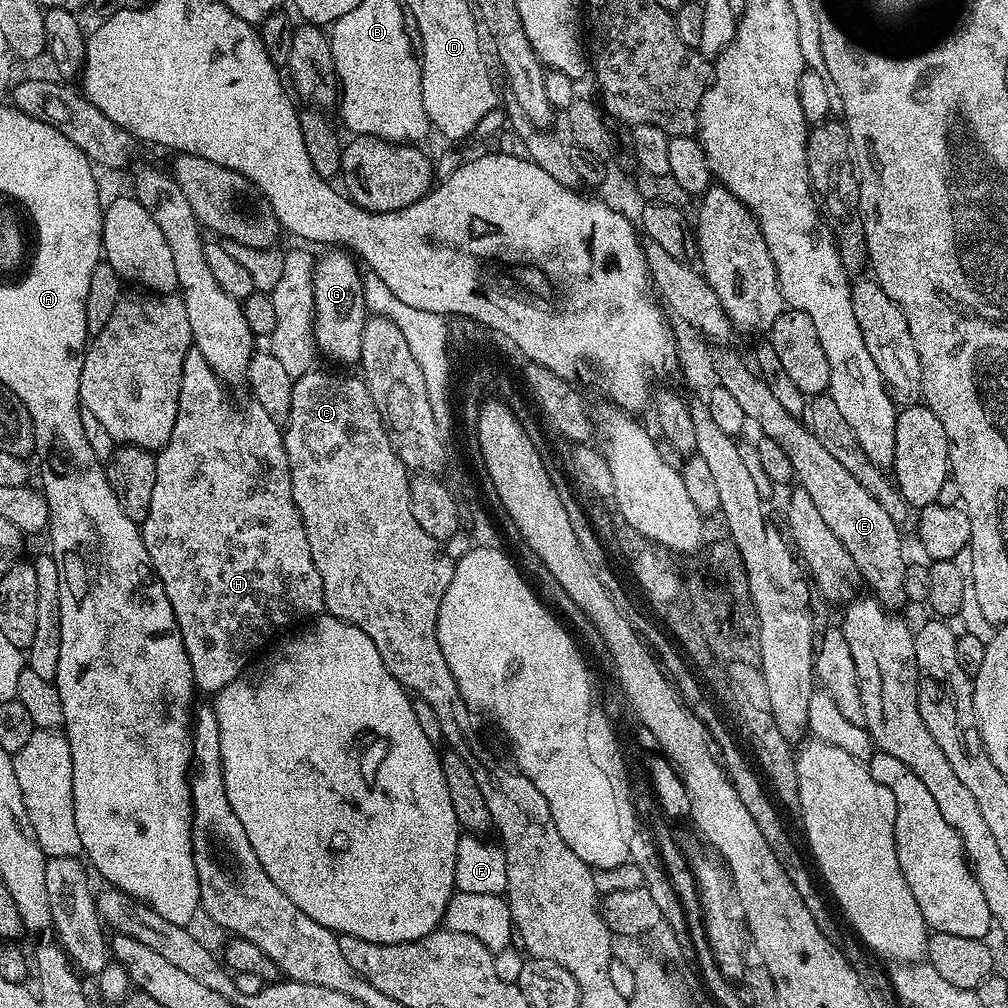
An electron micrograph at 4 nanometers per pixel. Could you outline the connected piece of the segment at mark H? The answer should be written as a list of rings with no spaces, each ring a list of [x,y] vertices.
[[[191,347],[182,362],[182,382],[178,390],[178,412],[174,418],[174,430],[163,448],[155,453],[156,473],[154,474],[154,494],[150,494],[150,510],[139,525],[140,536],[144,539],[146,550],[150,554],[152,571],[160,579],[166,598],[170,598],[170,606],[174,610],[176,627],[179,631],[186,654],[192,667],[192,682],[209,694],[221,692],[230,682],[234,682],[245,671],[249,663],[248,655],[267,638],[271,632],[284,628],[287,624],[299,625],[311,621],[325,611],[324,595],[322,594],[322,578],[318,578],[318,570],[314,566],[314,558],[310,554],[310,542],[306,542],[306,530],[302,526],[302,518],[296,509],[290,486],[290,466],[288,455],[284,449],[284,433],[281,427],[262,410],[255,402],[235,404],[228,397],[229,389],[217,380],[214,370],[202,358],[202,354]]]

